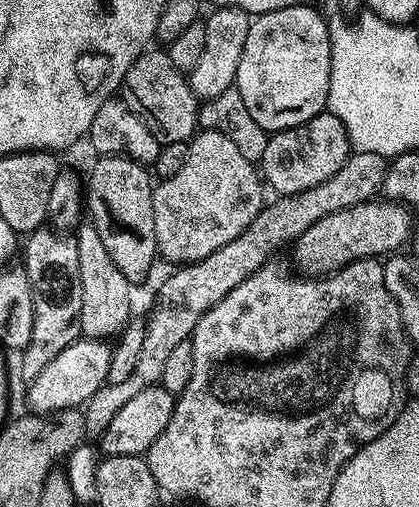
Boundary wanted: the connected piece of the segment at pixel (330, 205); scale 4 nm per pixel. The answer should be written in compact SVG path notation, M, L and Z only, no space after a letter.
M353 151L349 160L327 181L315 185L315 189L307 189L303 193L282 195L274 198L274 203L266 202L261 211L251 221L251 225L235 241L223 245L223 249L215 249L207 257L194 263L178 266L161 283L157 296L153 299L153 308L149 311L149 319L144 320L145 336L143 349L139 349L139 357L135 360L135 370L127 381L119 381L119 385L106 383L89 400L83 404L85 417L85 433L89 437L99 437L111 425L115 413L125 402L131 401L143 389L156 387L163 377L163 364L179 341L189 339L195 325L211 310L216 303L223 301L235 285L239 285L251 273L255 273L264 263L270 262L281 246L292 244L319 217L327 217L331 213L339 213L339 209L347 209L351 205L368 203L381 191L381 182L387 173L389 164L386 156L379 153L363 153Z

